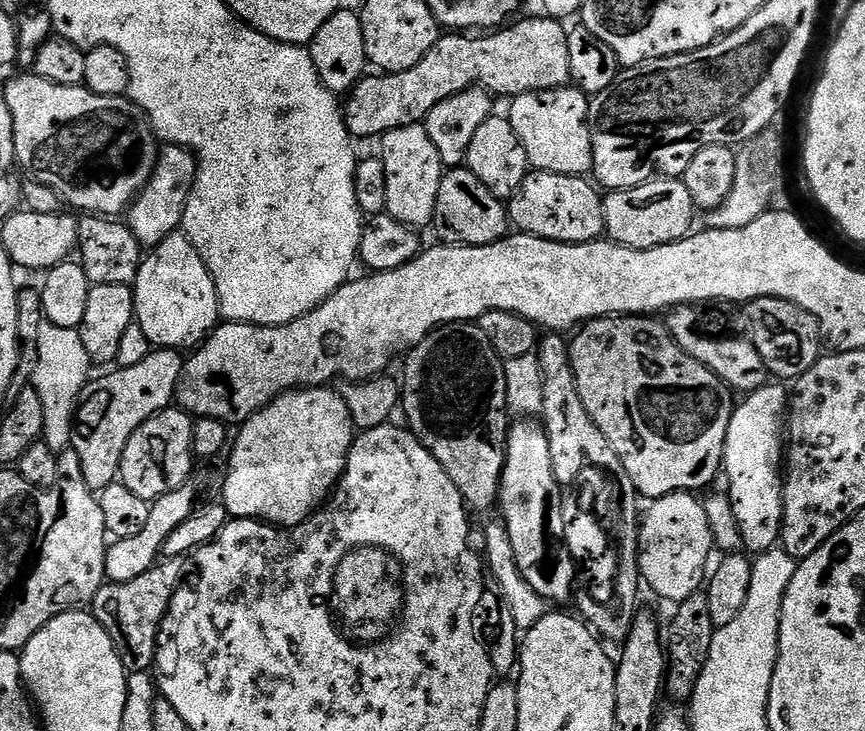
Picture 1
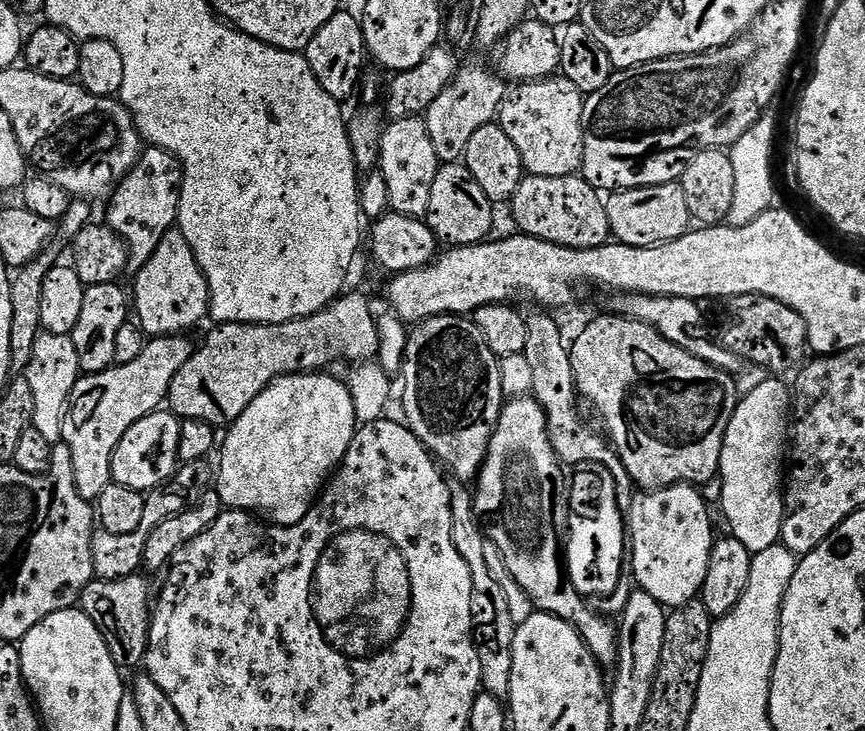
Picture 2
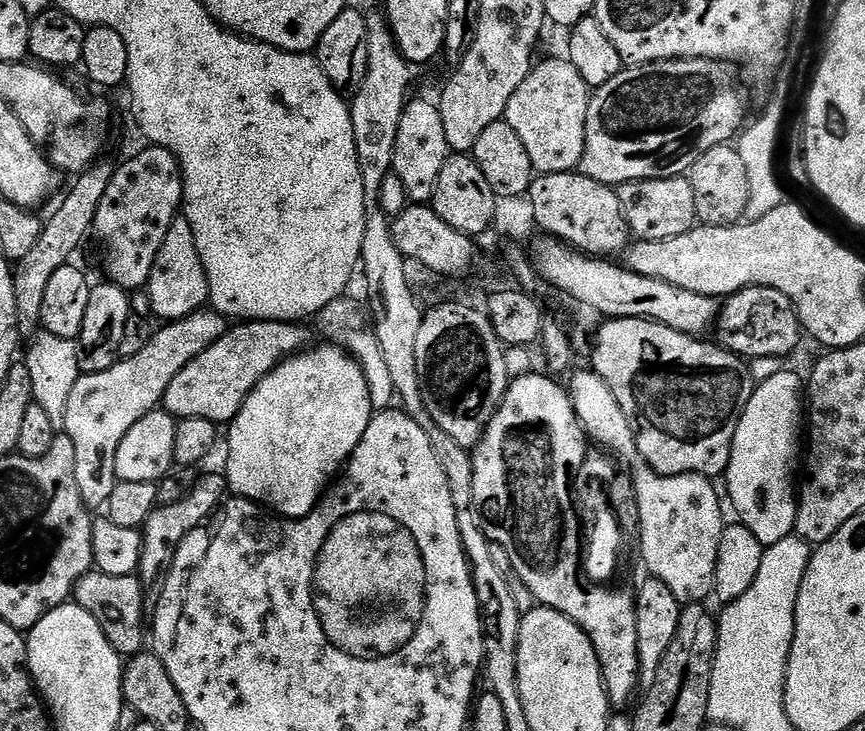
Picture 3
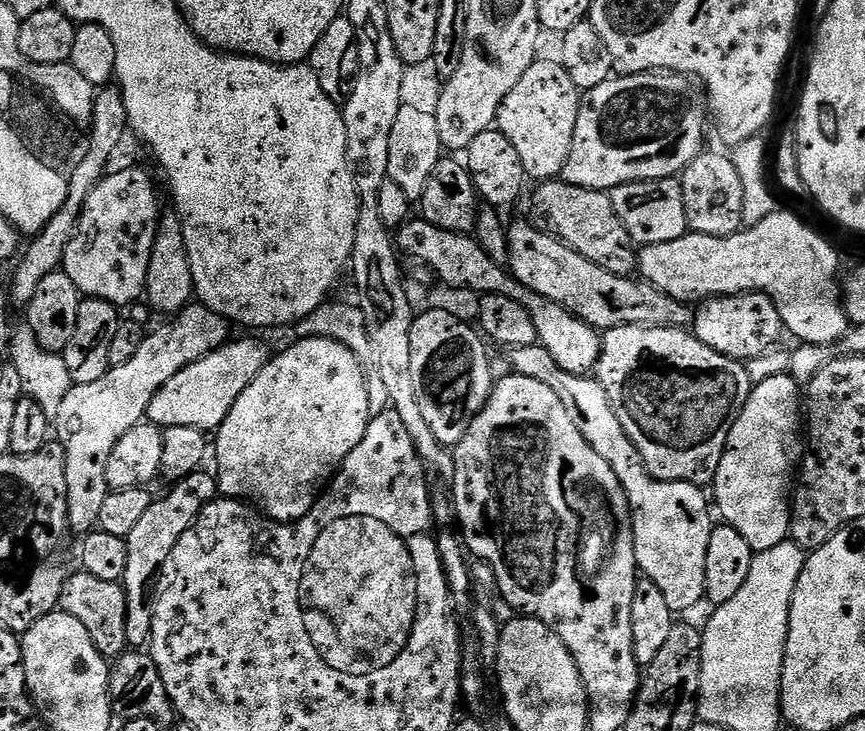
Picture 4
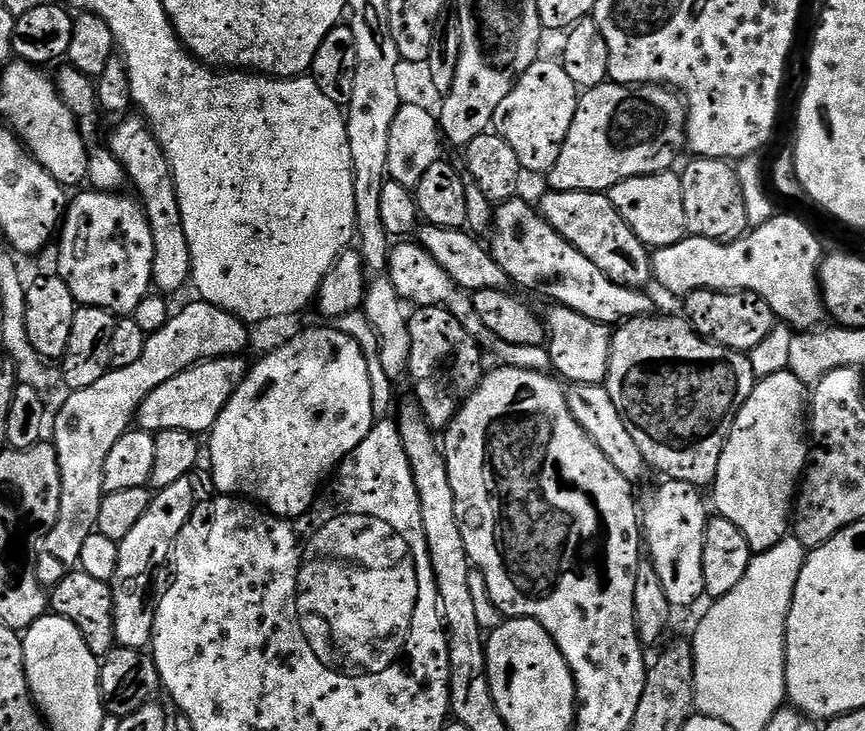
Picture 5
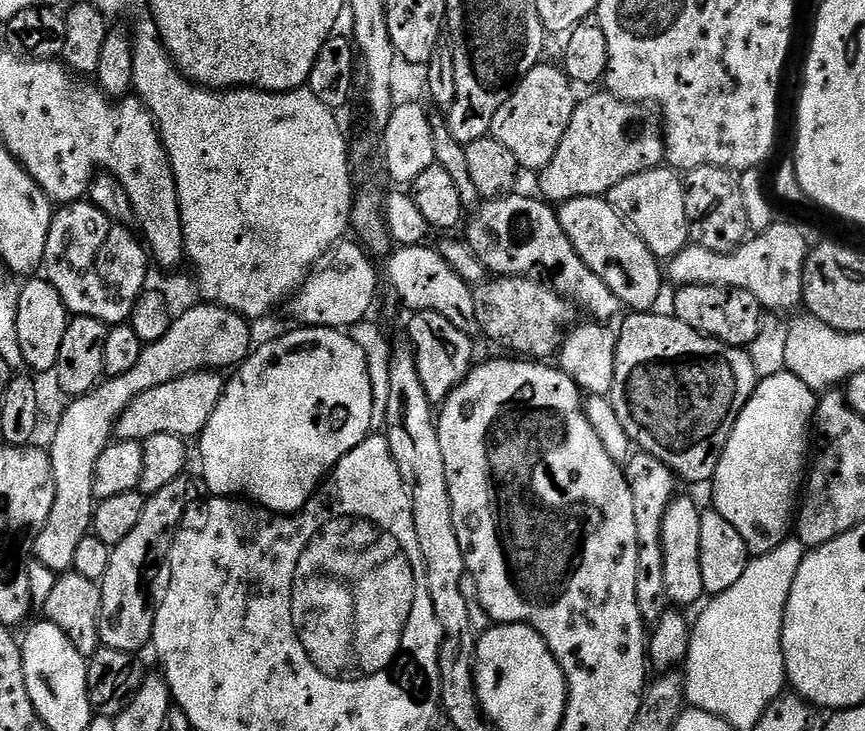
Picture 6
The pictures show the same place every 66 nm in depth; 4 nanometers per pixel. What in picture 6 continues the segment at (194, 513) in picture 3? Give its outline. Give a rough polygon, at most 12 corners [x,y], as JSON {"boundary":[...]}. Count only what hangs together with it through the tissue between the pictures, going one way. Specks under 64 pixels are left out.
{"boundary":[[187,475],[144,501],[110,551],[100,642],[140,654],[156,621],[148,579],[188,509]]}

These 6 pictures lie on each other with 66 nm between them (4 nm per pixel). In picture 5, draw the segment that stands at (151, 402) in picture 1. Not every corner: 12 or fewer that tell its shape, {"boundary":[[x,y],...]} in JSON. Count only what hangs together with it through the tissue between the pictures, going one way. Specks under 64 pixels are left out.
{"boundary":[[197,299],[142,358],[67,393],[50,424],[62,490],[44,548],[79,565],[106,454],[162,382],[249,347]]}

